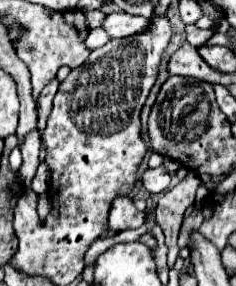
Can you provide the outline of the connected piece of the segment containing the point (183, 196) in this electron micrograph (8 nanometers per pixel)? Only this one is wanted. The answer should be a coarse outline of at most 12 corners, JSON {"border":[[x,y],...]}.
{"border":[[199,175],[159,197],[155,219],[165,233],[169,267],[179,257],[183,213],[195,201]]}

